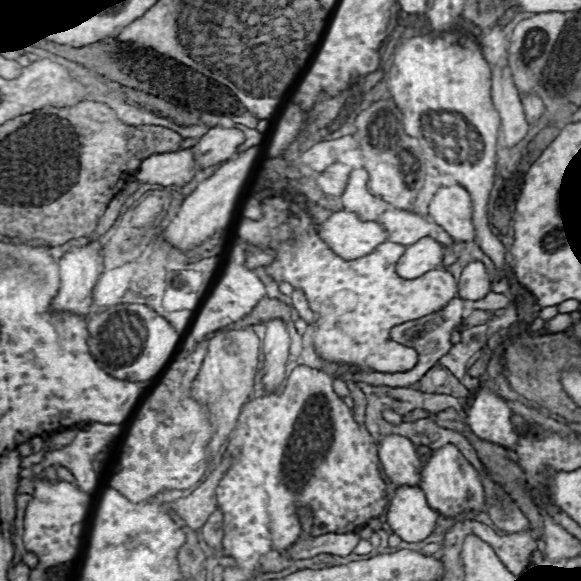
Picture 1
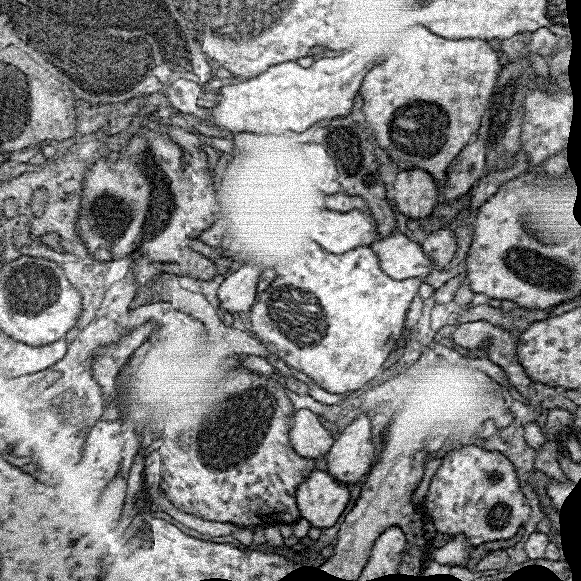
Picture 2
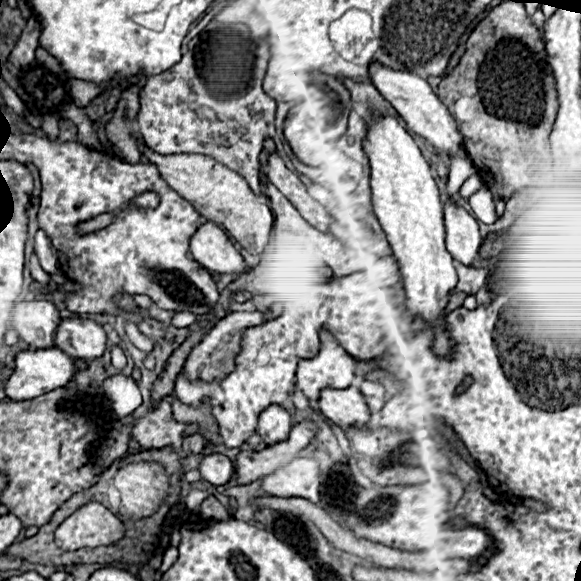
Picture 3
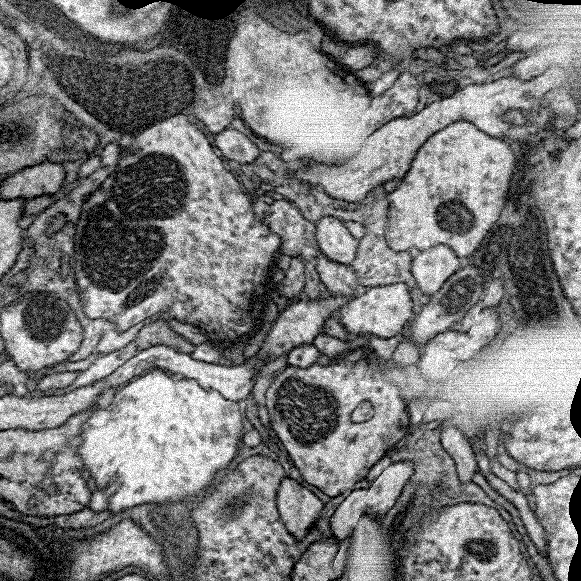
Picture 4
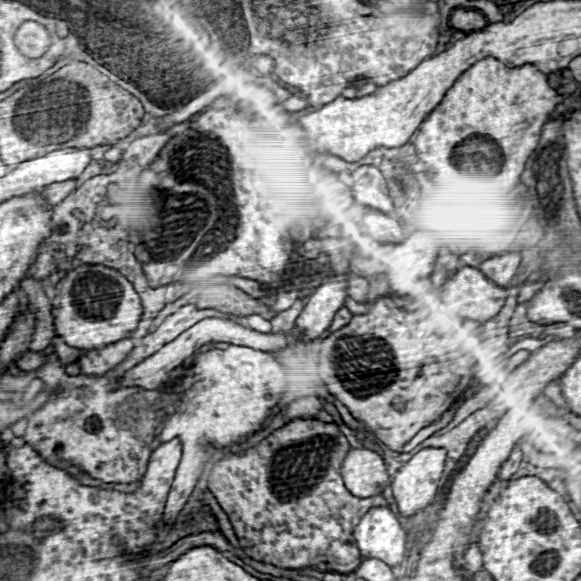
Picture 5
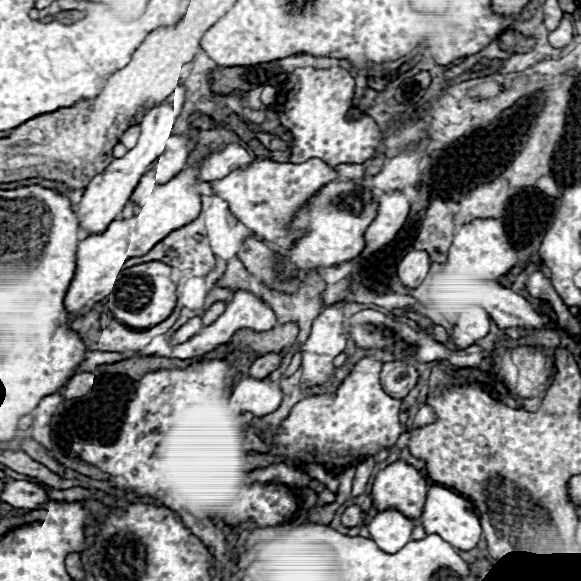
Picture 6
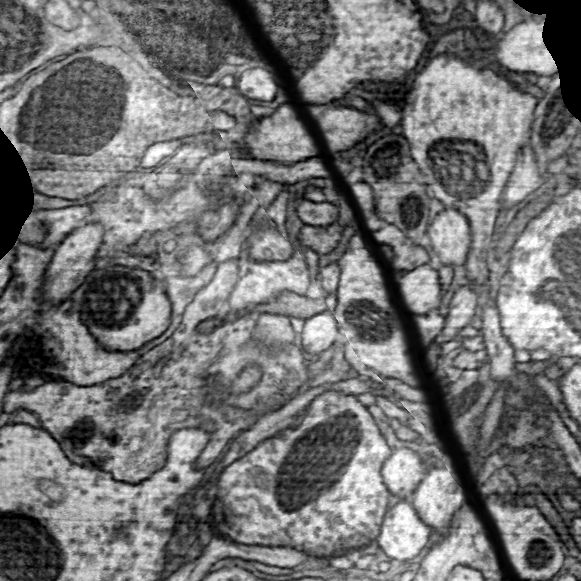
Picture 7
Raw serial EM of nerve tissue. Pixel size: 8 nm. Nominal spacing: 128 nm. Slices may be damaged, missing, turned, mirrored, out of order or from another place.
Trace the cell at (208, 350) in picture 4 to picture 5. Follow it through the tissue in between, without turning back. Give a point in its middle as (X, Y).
(255, 321)

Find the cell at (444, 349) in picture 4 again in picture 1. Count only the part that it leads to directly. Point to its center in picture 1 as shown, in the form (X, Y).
(424, 256)

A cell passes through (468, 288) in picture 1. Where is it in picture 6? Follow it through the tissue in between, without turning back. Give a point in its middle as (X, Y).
(473, 324)

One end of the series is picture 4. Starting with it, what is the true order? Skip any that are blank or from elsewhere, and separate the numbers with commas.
4, 5, 2, 7, 1, 3, 6

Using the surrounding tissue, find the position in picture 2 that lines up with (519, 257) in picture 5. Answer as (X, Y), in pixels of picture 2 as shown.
(466, 225)

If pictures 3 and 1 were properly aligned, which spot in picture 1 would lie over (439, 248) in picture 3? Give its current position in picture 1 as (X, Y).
(226, 177)

